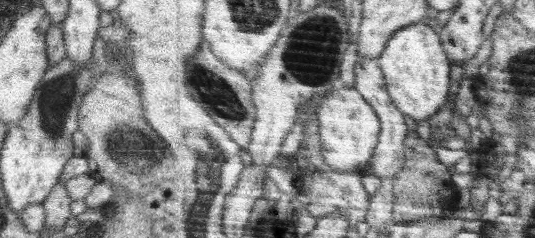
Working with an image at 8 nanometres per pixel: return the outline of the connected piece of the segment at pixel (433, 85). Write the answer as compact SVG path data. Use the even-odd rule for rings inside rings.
M426 21L401 28L393 35L380 62L394 104L415 122L428 121L451 100L451 62L442 44L440 31Z

